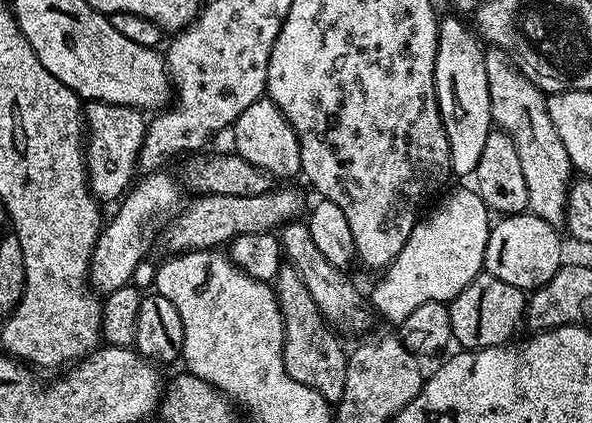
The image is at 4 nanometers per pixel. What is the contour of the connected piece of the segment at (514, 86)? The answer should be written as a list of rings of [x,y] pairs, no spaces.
[[[491,46],[483,53],[485,78],[489,78],[489,106],[492,121],[517,146],[517,159],[525,173],[525,190],[529,190],[527,207],[537,218],[562,229],[567,223],[567,191],[573,183],[573,169],[569,150],[549,118],[547,96],[536,84],[529,82],[514,60],[497,47]]]

